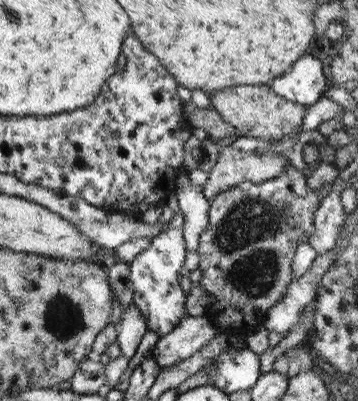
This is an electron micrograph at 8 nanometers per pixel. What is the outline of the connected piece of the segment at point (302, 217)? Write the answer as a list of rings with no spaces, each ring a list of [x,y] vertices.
[[[288,164],[276,177],[258,185],[242,181],[209,201],[208,225],[200,233],[195,249],[202,273],[198,286],[210,300],[207,316],[226,337],[232,335],[237,339],[244,338],[248,331],[266,325],[266,311],[284,297],[288,284],[299,272],[295,250],[298,243],[307,243],[308,237],[312,235],[312,217],[322,199],[317,191],[306,186],[306,174]]]

